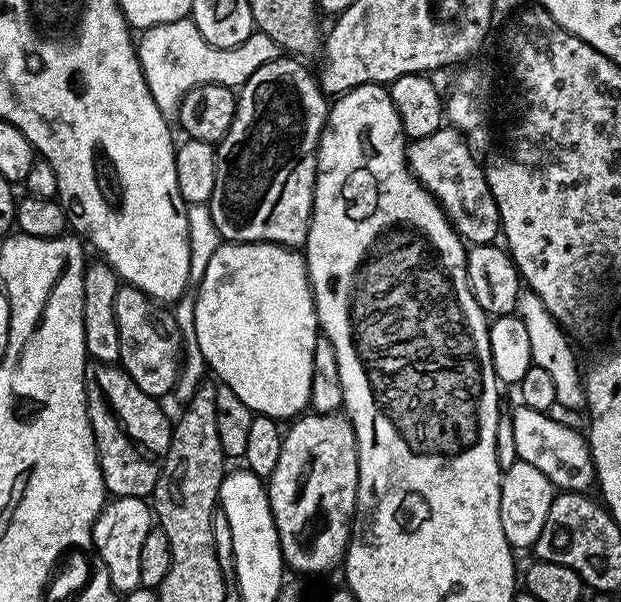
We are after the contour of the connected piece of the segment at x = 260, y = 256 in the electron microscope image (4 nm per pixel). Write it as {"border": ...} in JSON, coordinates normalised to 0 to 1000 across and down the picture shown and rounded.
{"border":[[[370,402],[356,405],[338,439],[332,439],[332,458],[325,458],[325,472],[317,485],[314,508],[306,527],[306,537],[316,547],[316,575],[329,593],[329,601],[349,621],[346,626],[390,664],[406,681],[407,689],[427,688],[430,694],[446,698],[475,696],[488,689],[499,674],[499,631],[506,618],[506,578],[512,560],[509,533],[509,502],[502,497],[502,473],[496,468],[496,437],[481,414],[449,409],[440,402]]]}

